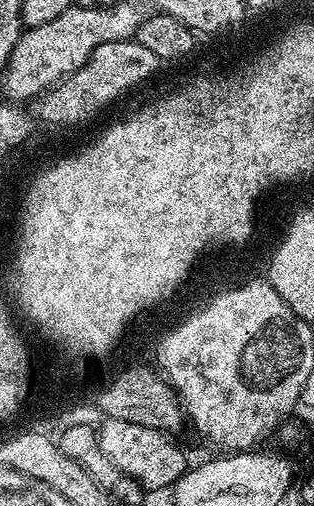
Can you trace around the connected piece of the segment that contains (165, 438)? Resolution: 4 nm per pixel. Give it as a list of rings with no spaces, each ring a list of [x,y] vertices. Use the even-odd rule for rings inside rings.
[[[103,418],[97,435],[100,448],[116,469],[123,475],[138,480],[145,490],[169,488],[187,470],[183,451],[170,439],[171,436],[150,426],[137,422],[122,421],[121,418]]]

